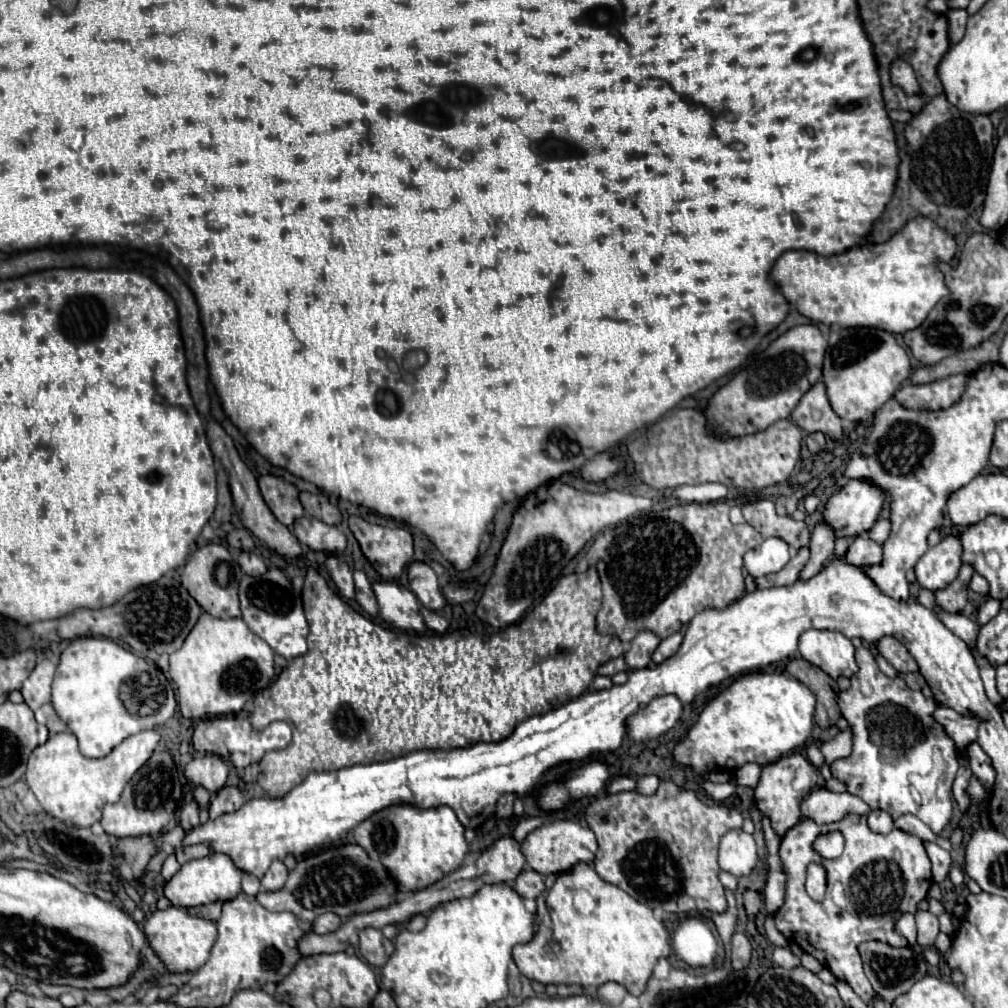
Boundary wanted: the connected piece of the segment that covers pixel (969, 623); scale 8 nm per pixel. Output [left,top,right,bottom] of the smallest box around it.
[935,606,977,648]

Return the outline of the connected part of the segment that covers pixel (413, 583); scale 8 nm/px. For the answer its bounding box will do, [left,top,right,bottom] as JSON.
[407,562,445,610]

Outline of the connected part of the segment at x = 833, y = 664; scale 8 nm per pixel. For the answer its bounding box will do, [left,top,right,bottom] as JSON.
[799,630,857,678]

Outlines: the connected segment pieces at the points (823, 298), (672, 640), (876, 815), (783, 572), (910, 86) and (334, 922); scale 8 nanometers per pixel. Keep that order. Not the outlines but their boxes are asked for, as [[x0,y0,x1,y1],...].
[[771,216,957,334],[653,632,683,664],[867,810,893,834],[755,548,809,588],[891,60,921,96],[311,912,341,934]]

